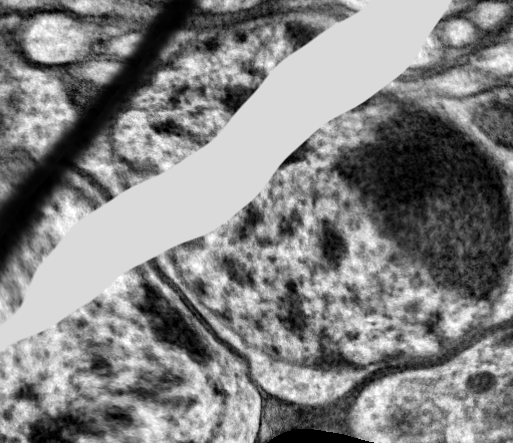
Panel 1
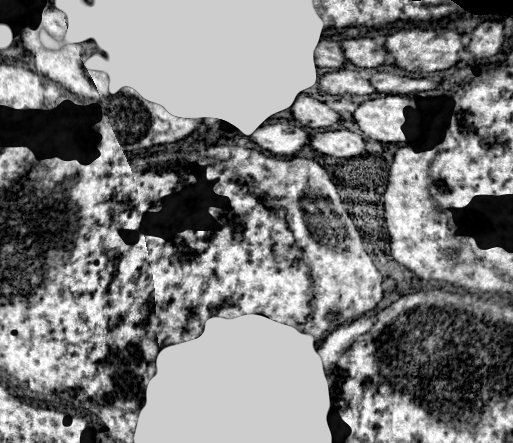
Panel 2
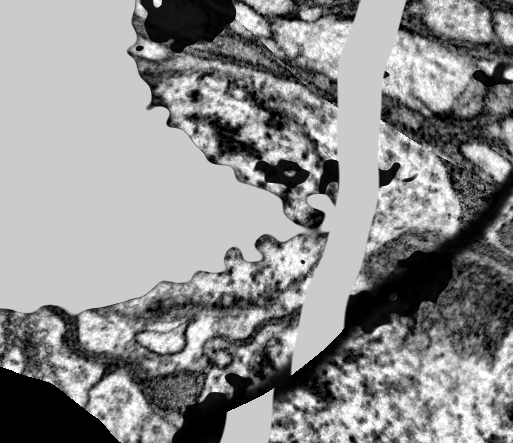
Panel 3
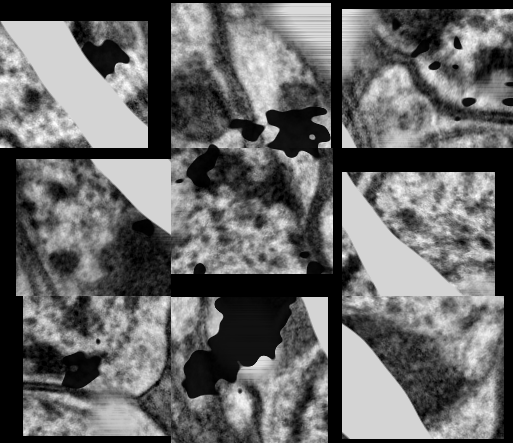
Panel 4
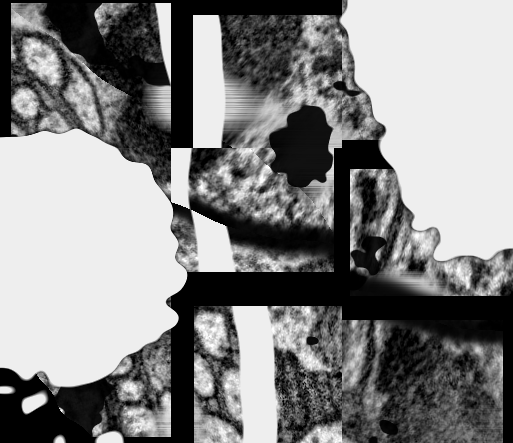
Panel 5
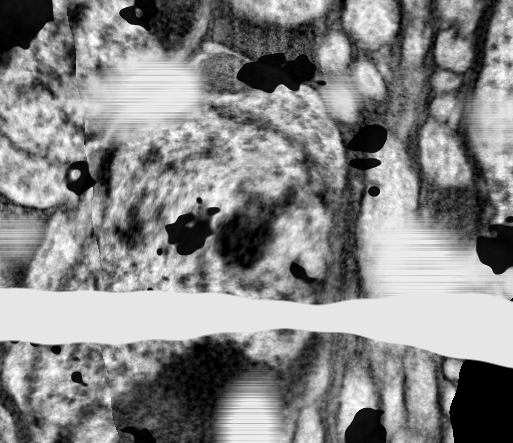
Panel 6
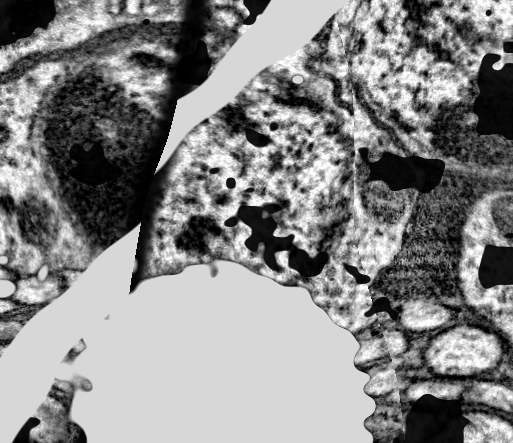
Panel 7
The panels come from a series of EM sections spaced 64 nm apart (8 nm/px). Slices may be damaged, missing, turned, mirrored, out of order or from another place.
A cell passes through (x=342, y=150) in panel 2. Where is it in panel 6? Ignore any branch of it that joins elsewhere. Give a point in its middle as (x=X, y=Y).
(x=334, y=57)

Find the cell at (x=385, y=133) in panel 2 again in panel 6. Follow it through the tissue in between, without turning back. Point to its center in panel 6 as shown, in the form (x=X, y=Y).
(x=370, y=15)

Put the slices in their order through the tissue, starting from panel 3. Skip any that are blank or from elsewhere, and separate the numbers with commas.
3, 7, 6, 5, 1, 4, 2

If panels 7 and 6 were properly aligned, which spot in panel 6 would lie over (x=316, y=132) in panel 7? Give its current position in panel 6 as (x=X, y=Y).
(x=136, y=144)

